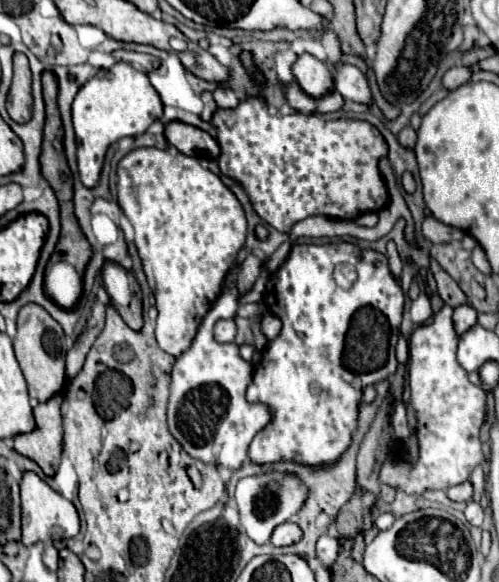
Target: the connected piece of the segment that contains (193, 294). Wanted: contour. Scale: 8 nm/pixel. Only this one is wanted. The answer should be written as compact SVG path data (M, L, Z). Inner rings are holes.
M137 148L121 158L117 166L117 200L135 230L135 246L159 310L155 338L161 350L177 358L191 346L203 316L219 298L223 280L243 246L247 234L243 208L219 176L203 168L197 158L159 148Z

